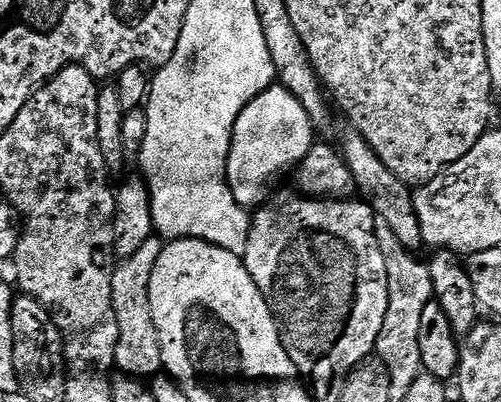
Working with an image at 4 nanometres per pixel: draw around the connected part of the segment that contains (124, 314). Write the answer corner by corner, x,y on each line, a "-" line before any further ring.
158,236
145,240
145,244
141,244
141,248
133,252
133,256
122,259
114,267
111,276
113,312
117,316
117,332
119,333
115,349
115,365
120,371
123,369
127,373
124,375
135,380
154,379
163,370
161,340
149,304
149,280
153,276
153,268
161,256
164,245
164,239

